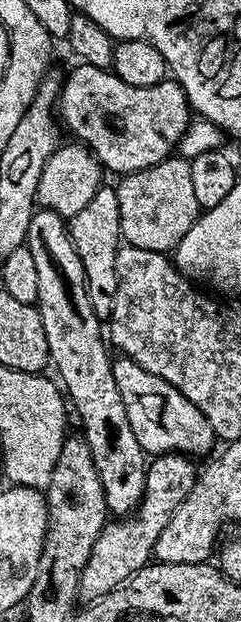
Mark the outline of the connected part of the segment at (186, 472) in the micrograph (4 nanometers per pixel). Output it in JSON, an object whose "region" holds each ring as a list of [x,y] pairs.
{"region":[[[159,454],[148,463],[145,471],[145,497],[137,508],[133,517],[133,532],[131,532],[131,546],[133,546],[133,575],[135,568],[143,569],[150,565],[153,558],[155,540],[159,540],[159,532],[167,528],[167,520],[175,516],[175,510],[179,508],[191,492],[193,485],[197,483],[199,466],[196,466],[192,457],[183,454]]]}

